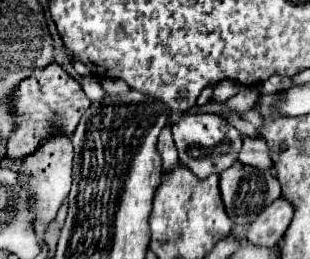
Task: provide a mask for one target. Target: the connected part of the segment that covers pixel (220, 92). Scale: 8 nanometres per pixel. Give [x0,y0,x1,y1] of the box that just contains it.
[211,80,241,102]

